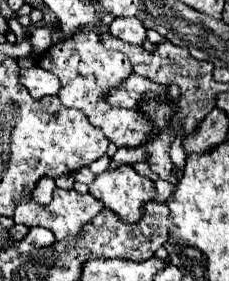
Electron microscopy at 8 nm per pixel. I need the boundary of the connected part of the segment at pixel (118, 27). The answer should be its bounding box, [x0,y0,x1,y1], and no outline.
[109,18,145,44]

